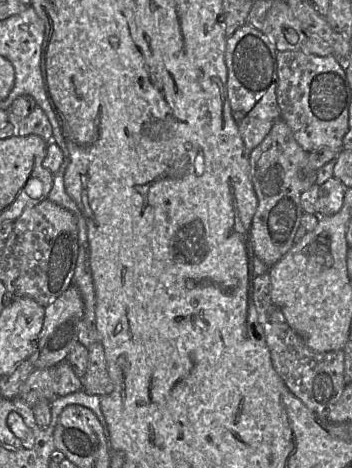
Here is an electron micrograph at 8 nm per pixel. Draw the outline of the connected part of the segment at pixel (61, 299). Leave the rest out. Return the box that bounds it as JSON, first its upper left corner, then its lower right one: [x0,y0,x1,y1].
[27,283,83,369]

